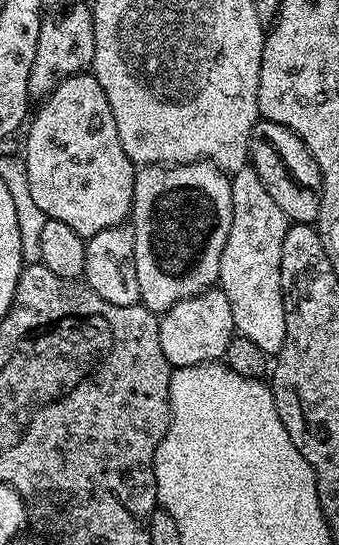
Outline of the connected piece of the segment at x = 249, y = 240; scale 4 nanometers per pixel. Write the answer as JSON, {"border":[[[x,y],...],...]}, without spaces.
{"border":[[[253,167],[241,169],[230,177],[232,187],[232,231],[228,231],[228,243],[224,243],[224,255],[220,255],[220,275],[218,285],[228,295],[228,304],[232,306],[232,319],[235,330],[247,337],[267,355],[277,355],[286,338],[284,323],[284,303],[280,287],[280,263],[284,251],[284,235],[290,230],[290,218],[280,211],[280,203],[268,195],[268,187],[256,175]]]}

